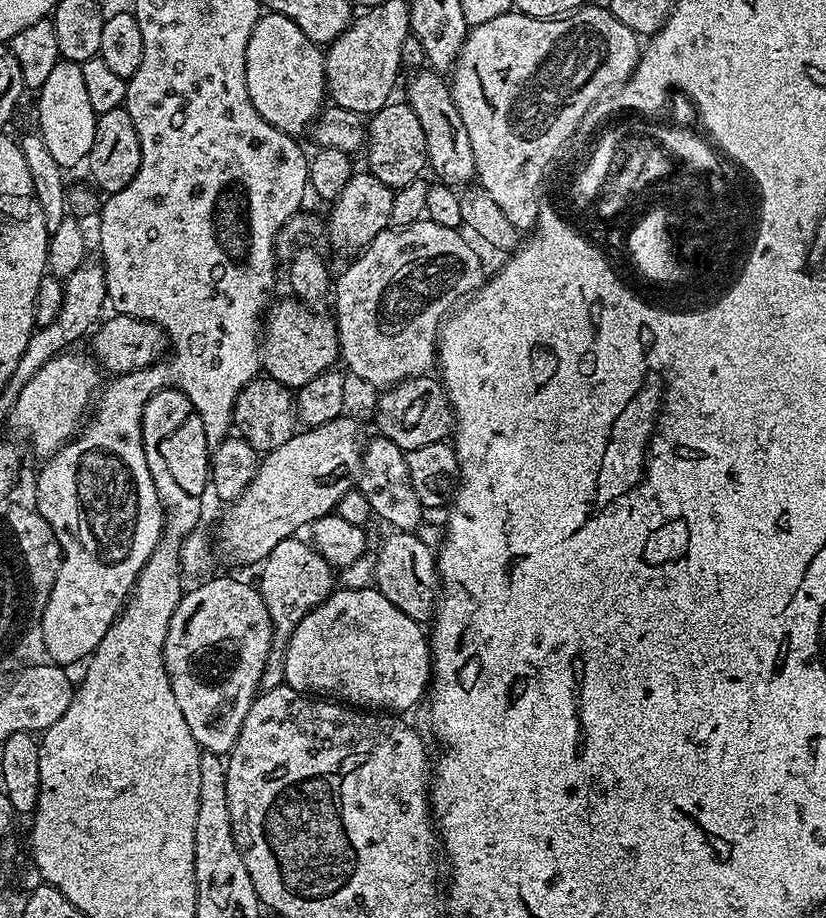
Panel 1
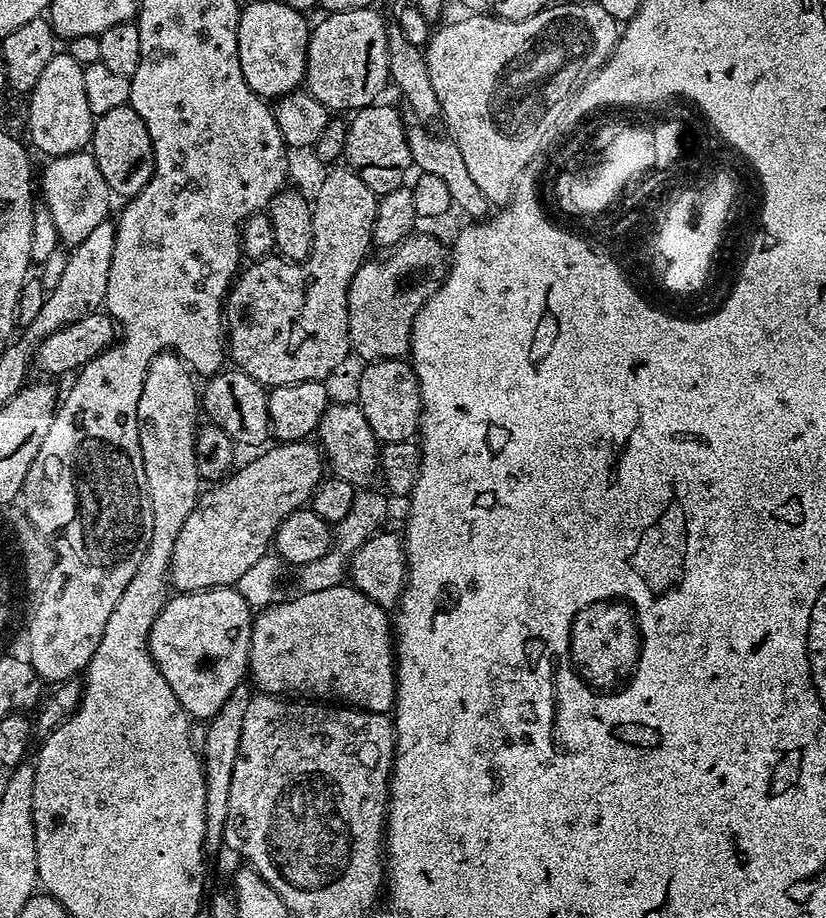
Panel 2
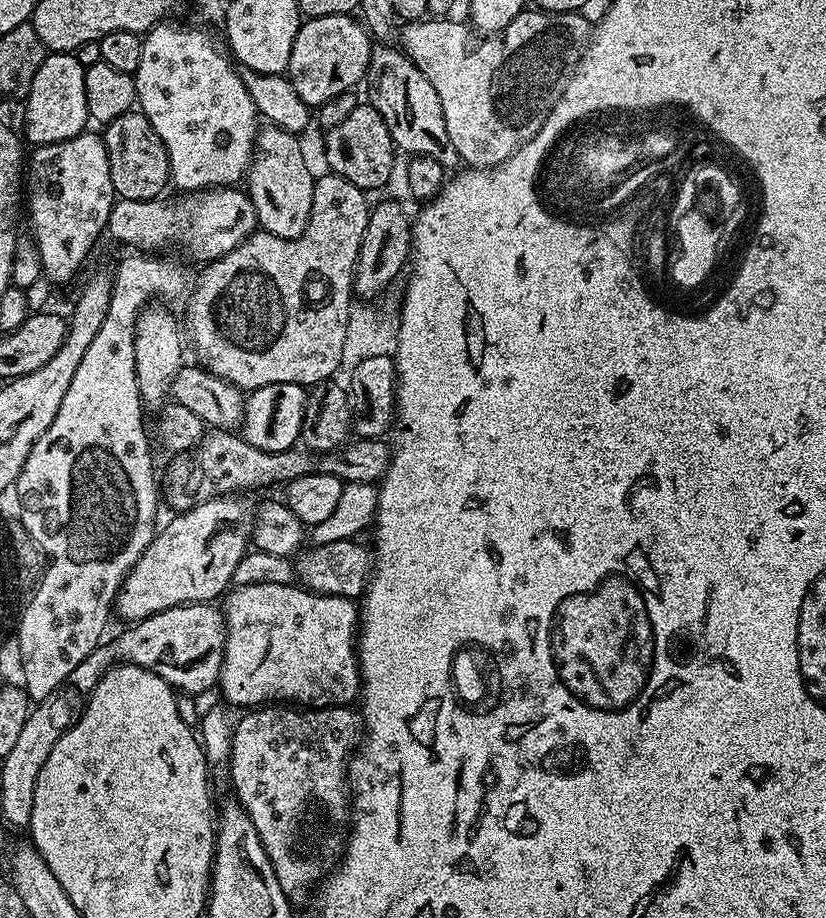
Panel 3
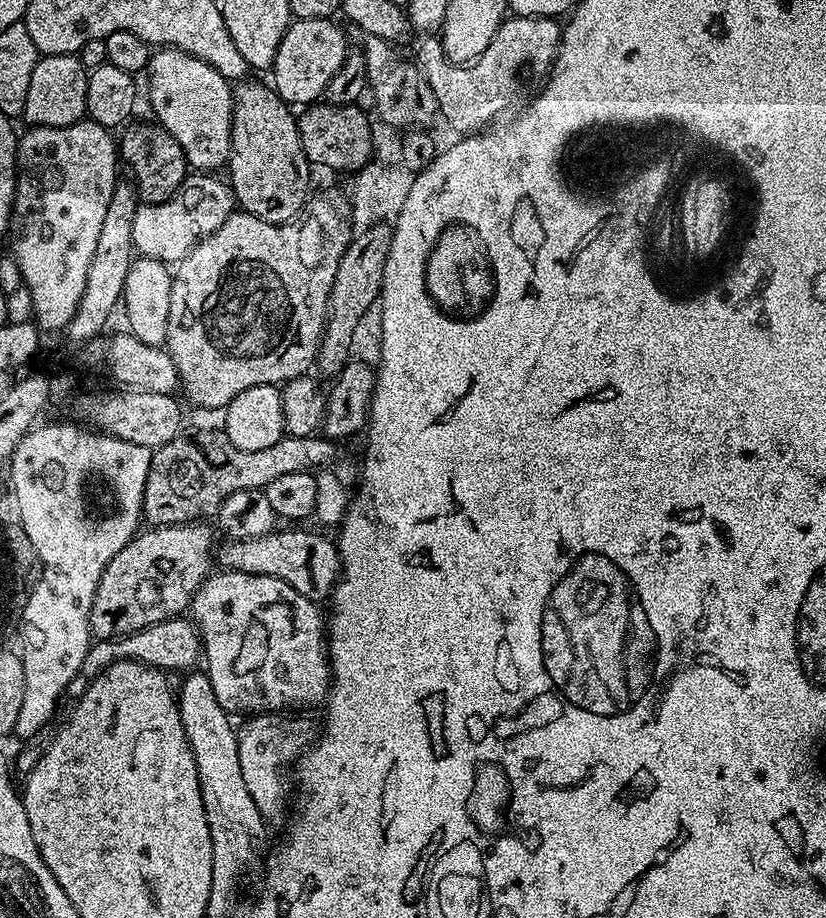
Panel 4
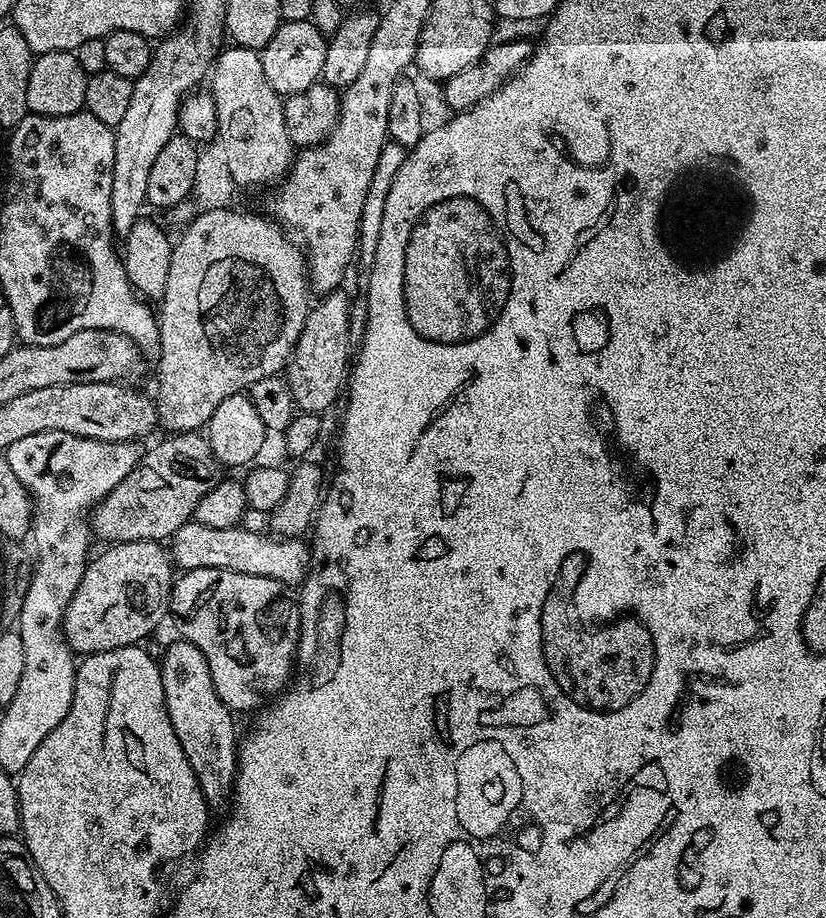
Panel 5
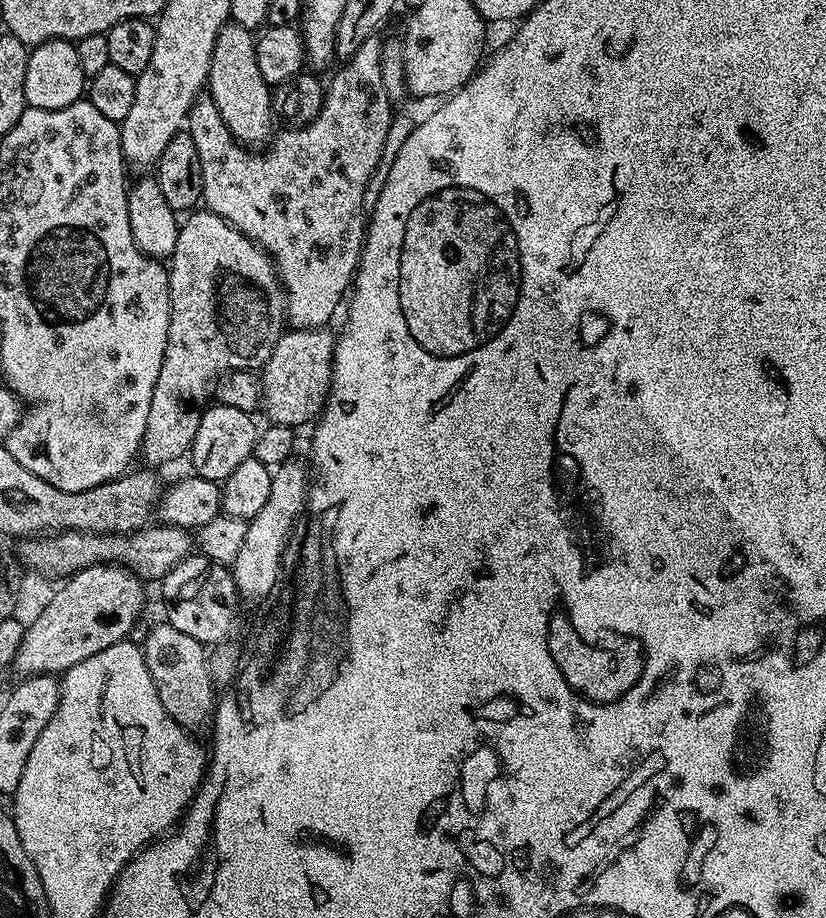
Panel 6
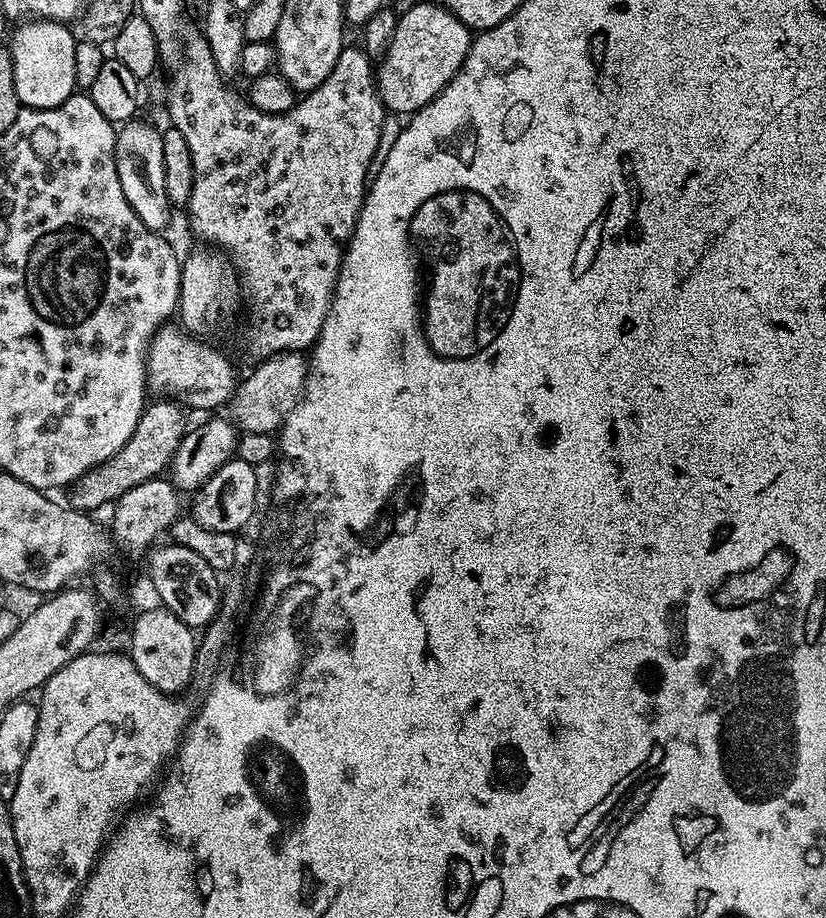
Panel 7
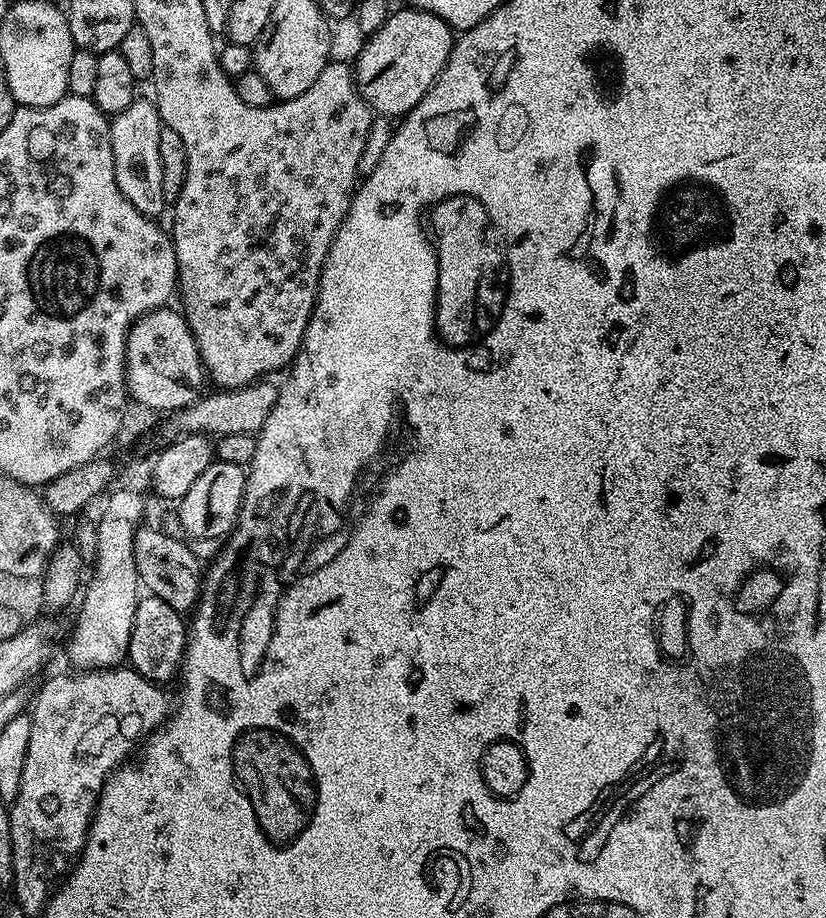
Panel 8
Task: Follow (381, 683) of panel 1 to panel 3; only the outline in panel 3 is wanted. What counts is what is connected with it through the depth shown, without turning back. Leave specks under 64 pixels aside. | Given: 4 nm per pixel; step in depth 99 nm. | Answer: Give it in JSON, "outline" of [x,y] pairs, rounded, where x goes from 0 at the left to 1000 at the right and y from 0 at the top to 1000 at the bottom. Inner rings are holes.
{"outline":[[[354,634],[293,637],[282,639],[270,650],[269,666],[274,699],[264,754],[277,763],[271,761],[277,768],[287,767],[291,773],[324,769],[331,765],[374,771],[406,771],[425,768],[425,763],[437,757],[436,720],[429,705],[433,693],[433,658],[430,653],[390,649]]]}

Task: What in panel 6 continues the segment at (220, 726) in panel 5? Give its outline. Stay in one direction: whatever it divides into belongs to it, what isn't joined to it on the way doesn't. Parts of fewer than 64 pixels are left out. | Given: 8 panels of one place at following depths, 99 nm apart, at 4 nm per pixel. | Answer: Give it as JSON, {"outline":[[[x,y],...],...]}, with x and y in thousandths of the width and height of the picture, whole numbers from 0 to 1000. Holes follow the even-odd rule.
{"outline":[[[202,678],[189,680],[172,697],[177,725],[182,730],[182,739],[186,739],[186,747],[191,752],[191,760],[196,760],[196,769],[201,769],[201,778],[211,782],[211,786],[222,793],[238,795],[253,788],[264,766],[264,754],[258,748],[252,733],[252,718],[248,703],[230,695],[230,691],[220,691],[211,681]]]}

